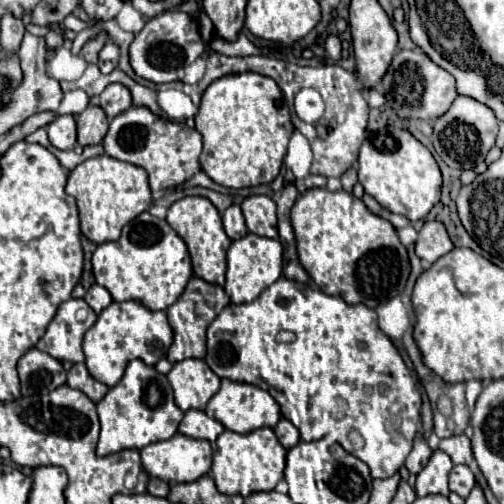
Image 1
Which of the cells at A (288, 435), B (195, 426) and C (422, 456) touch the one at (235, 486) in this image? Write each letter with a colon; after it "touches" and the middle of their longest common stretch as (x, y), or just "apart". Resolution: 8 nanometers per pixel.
A: touches (278, 440)
B: touches (218, 435)
C: apart

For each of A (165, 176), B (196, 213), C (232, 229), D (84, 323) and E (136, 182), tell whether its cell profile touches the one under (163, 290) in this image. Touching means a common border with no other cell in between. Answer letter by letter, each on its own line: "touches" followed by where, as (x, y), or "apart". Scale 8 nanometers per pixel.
A: apart
B: touches (184, 242)
C: apart
D: apart
E: touches (122, 229)

